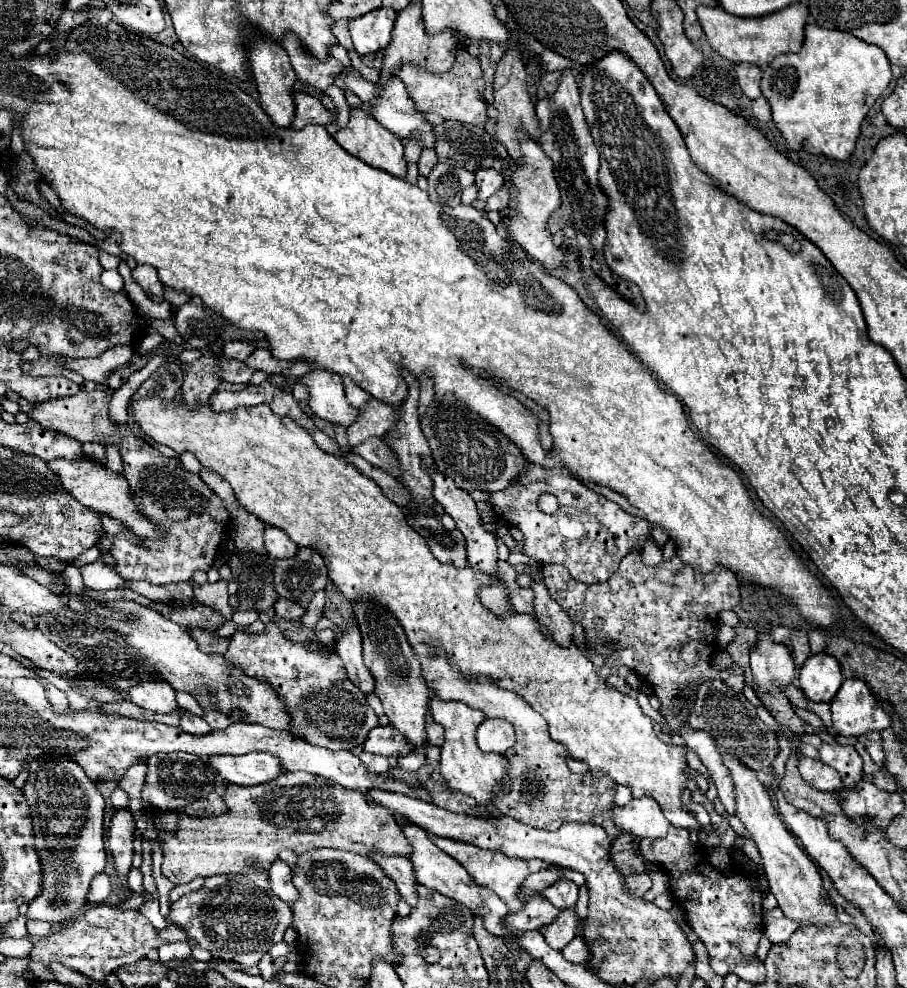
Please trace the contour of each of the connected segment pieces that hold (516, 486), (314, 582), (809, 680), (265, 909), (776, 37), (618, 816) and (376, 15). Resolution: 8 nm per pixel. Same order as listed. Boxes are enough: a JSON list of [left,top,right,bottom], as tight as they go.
[[489,464,651,584],[273,548,329,608],[799,656,843,702],[169,868,291,966],[697,2,809,66],[611,796,669,838],[349,8,397,54]]

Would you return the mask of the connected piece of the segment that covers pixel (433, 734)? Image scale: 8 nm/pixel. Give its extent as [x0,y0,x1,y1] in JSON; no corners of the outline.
[425,712,443,746]

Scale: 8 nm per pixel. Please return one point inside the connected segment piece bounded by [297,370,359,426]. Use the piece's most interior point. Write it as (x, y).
(326, 398)

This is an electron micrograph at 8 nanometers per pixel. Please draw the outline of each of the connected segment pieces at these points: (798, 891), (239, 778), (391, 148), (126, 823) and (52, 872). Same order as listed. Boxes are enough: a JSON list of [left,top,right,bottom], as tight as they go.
[[721,752,837,928],[209,754,283,786],[333,108,407,178],[107,810,135,882],[23,756,105,924]]

